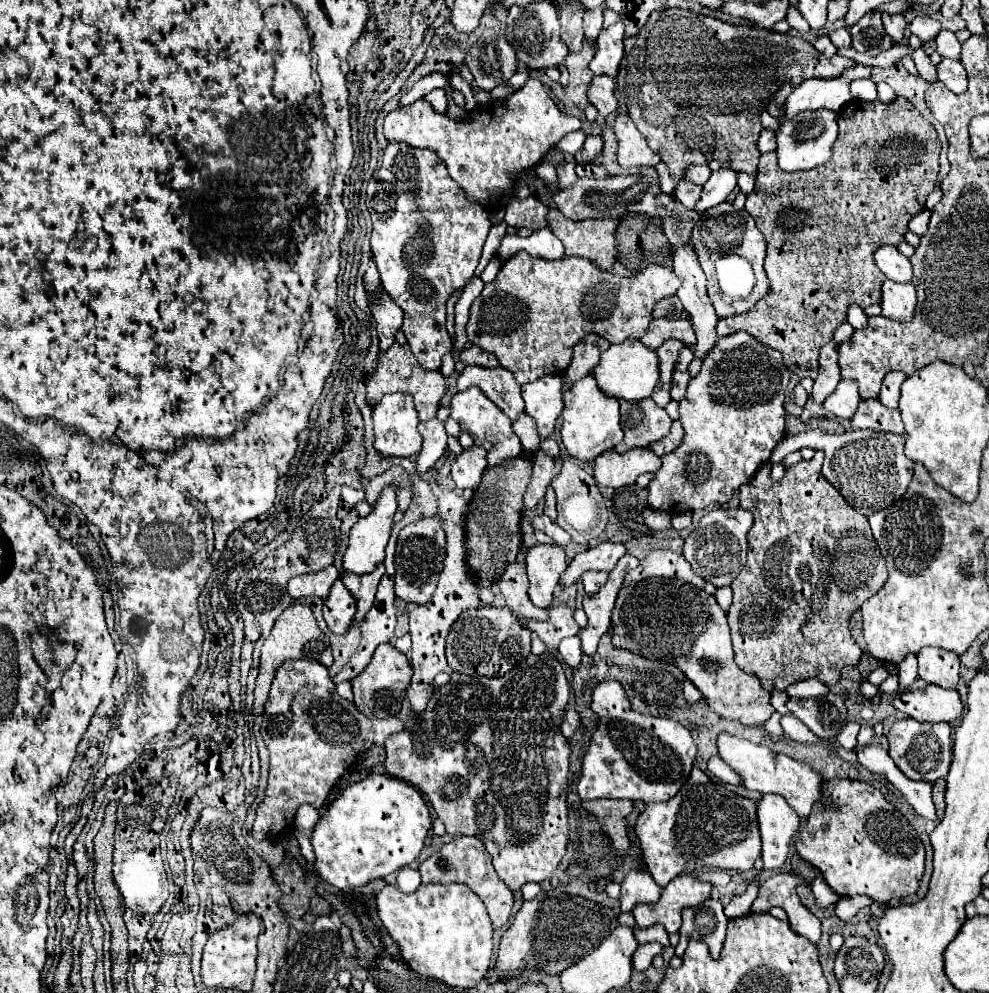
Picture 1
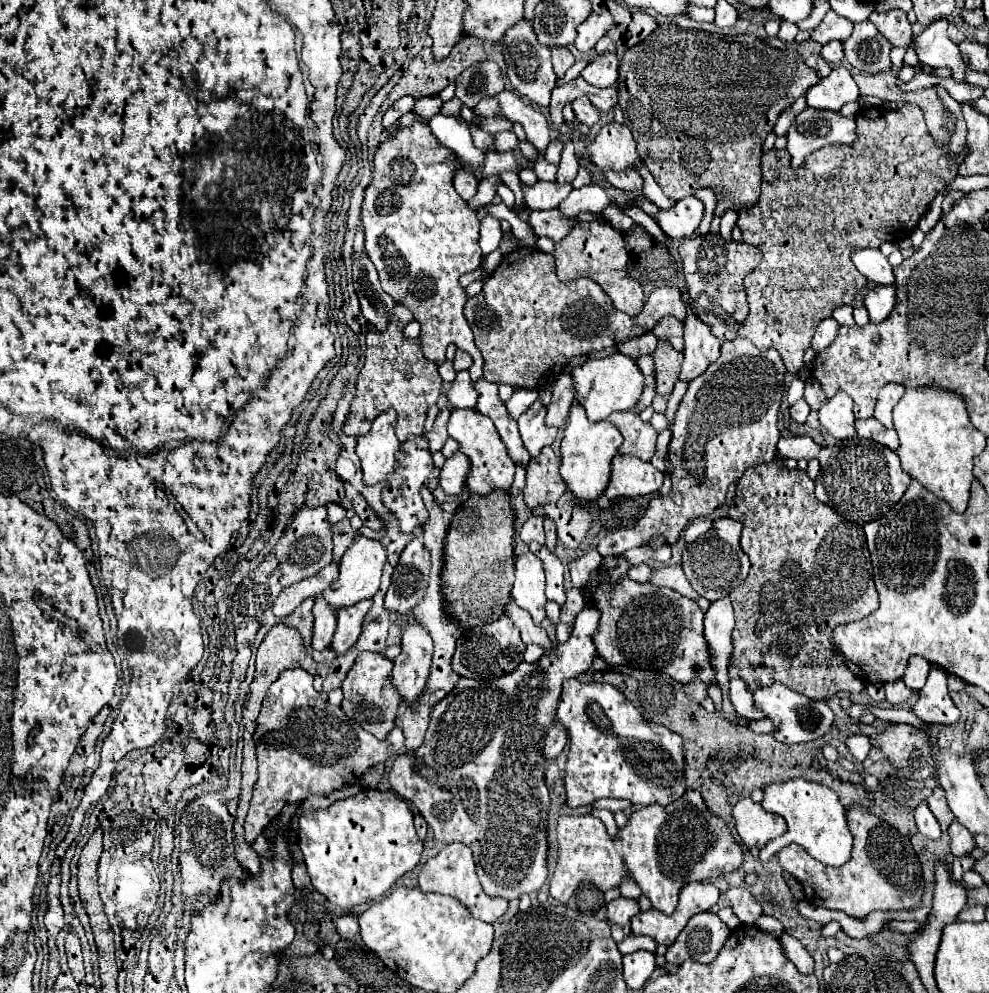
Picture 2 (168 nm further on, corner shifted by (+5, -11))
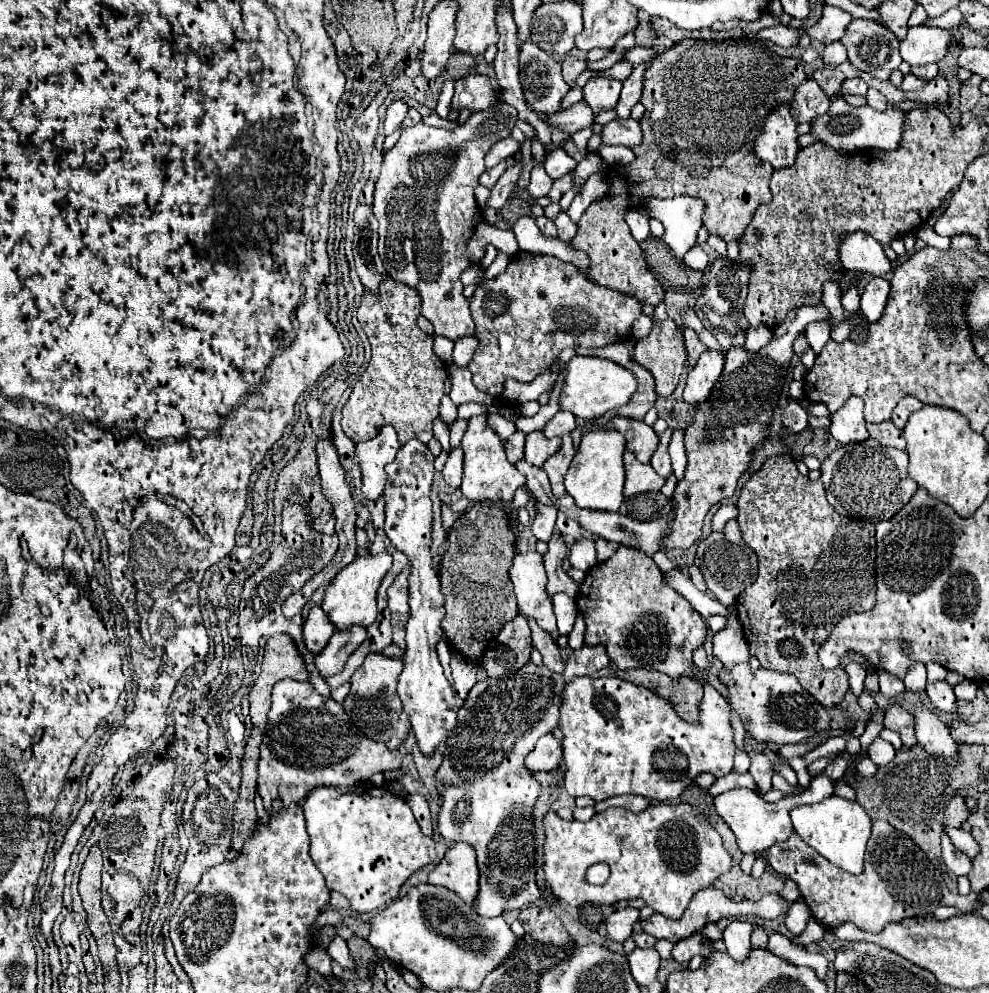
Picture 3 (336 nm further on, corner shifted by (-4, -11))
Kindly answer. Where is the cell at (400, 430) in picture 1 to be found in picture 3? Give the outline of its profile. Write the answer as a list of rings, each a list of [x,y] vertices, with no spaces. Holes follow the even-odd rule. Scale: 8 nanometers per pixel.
[[[392,426],[380,428],[380,432],[366,442],[356,444],[354,460],[360,466],[362,474],[362,496],[366,500],[376,500],[386,484],[384,466],[390,464],[398,452],[400,444],[396,438],[396,430]]]

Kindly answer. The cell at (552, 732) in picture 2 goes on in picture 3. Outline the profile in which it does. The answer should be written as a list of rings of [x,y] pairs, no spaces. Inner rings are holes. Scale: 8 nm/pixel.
[[[546,734],[536,742],[536,748],[528,754],[528,760],[524,760],[524,768],[528,768],[530,772],[550,772],[558,766],[560,756],[560,742],[552,734]]]

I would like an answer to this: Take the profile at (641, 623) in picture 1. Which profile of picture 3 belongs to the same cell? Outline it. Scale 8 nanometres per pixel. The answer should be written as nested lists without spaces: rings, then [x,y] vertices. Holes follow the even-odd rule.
[[[624,546],[610,560],[586,572],[576,606],[586,620],[584,642],[588,646],[606,646],[610,660],[620,670],[648,668],[680,678],[694,666],[692,650],[702,646],[706,638],[706,622],[680,592],[664,584],[664,576],[654,560],[640,550]]]

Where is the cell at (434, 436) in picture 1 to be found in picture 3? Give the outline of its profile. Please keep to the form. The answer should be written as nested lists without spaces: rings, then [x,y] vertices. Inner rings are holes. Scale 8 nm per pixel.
[[[410,440],[400,448],[394,462],[388,464],[386,476],[388,484],[382,492],[386,500],[384,532],[390,538],[390,544],[396,550],[404,552],[412,564],[408,588],[410,620],[406,624],[406,652],[402,656],[404,672],[398,676],[398,696],[402,700],[404,712],[410,718],[418,748],[424,752],[424,756],[430,758],[434,756],[436,748],[452,736],[456,726],[456,714],[460,708],[436,654],[436,642],[444,636],[440,626],[444,618],[444,596],[440,592],[438,576],[432,570],[430,556],[432,502],[428,494],[434,476],[434,456],[426,444],[422,444],[420,440]]]

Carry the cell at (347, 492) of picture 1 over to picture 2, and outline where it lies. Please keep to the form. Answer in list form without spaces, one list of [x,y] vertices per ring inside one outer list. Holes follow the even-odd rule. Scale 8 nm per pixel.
[[[329,502],[327,510],[329,510],[329,522],[331,524],[335,524],[335,522],[339,522],[339,520],[343,520],[347,516],[347,510],[337,502]]]

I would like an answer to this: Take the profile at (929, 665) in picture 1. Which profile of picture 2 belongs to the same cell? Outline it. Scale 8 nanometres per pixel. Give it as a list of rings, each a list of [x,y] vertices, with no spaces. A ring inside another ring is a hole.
[[[903,680],[887,682],[883,688],[885,688],[885,694],[887,694],[887,696],[885,696],[887,702],[891,703],[893,706],[899,706],[899,704],[905,702],[905,700],[909,700],[911,696],[917,694],[917,690],[907,688],[907,686],[903,684]]]

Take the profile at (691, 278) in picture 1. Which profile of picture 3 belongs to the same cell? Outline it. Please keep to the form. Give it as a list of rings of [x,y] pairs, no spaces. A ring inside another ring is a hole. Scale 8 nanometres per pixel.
[[[708,350],[700,356],[698,364],[688,374],[688,382],[684,388],[684,402],[688,406],[696,408],[698,404],[704,404],[710,398],[710,392],[712,392],[716,380],[720,378],[722,366],[724,366],[722,352]]]

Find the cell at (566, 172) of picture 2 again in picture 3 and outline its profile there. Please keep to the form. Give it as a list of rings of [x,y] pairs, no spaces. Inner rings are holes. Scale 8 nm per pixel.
[[[572,172],[566,174],[566,176],[562,176],[562,178],[558,178],[558,180],[554,182],[552,190],[548,192],[548,198],[550,198],[552,202],[558,202],[560,196],[562,196],[564,192],[568,192],[570,188],[572,188]]]

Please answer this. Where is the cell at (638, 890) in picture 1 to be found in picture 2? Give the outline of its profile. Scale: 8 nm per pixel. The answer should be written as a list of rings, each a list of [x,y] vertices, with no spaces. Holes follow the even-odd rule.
[[[619,896],[619,898],[615,898],[613,902],[607,904],[607,918],[613,920],[615,924],[619,924],[619,926],[629,924],[629,920],[635,914],[639,914],[639,902],[633,900],[633,898]]]

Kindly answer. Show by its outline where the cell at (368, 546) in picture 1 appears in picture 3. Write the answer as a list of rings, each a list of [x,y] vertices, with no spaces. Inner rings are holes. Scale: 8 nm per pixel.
[[[388,552],[382,554],[364,554],[358,556],[352,564],[348,564],[326,588],[324,600],[320,608],[326,612],[330,622],[338,630],[348,630],[352,626],[370,626],[376,620],[376,590],[384,578],[384,574],[392,566],[392,556]]]

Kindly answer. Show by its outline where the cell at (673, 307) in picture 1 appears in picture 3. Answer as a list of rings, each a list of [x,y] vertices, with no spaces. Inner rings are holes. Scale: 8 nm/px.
[[[690,328],[684,330],[684,338],[686,338],[686,352],[688,352],[688,366],[694,368],[696,362],[698,362],[698,356],[706,350],[706,346],[698,340],[696,332],[690,330]]]

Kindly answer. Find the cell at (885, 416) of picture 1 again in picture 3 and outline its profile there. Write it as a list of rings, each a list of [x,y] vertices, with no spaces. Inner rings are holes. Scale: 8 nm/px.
[[[886,420],[880,424],[866,424],[866,428],[868,428],[870,438],[878,440],[882,446],[892,446],[892,448],[900,448],[900,450],[906,446],[902,430],[896,428],[892,424],[892,420]]]

